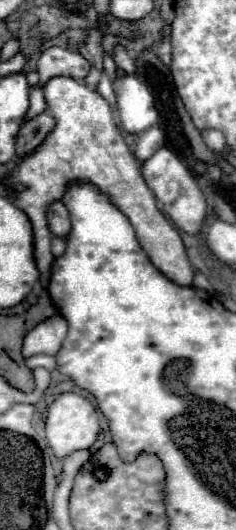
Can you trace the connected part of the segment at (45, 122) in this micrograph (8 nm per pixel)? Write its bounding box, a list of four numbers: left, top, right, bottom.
[17,112,55,160]

